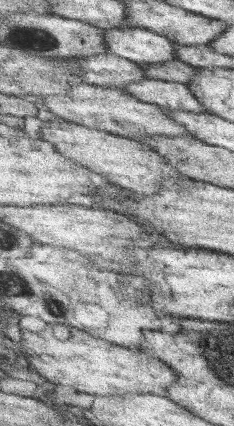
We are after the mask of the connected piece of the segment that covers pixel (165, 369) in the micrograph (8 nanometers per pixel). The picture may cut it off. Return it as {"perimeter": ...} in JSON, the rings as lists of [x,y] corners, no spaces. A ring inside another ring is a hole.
{"perimeter":[[[50,323],[45,327],[44,333],[30,333],[24,335],[24,351],[34,349],[36,355],[28,357],[32,365],[36,365],[38,373],[46,379],[76,387],[84,393],[94,395],[114,395],[116,391],[128,391],[132,393],[158,393],[158,395],[169,397],[166,389],[170,389],[179,378],[178,372],[168,367],[164,361],[154,359],[142,351],[132,351],[126,347],[120,347],[116,343],[96,339],[82,329],[76,327],[62,327],[56,323]]]}

